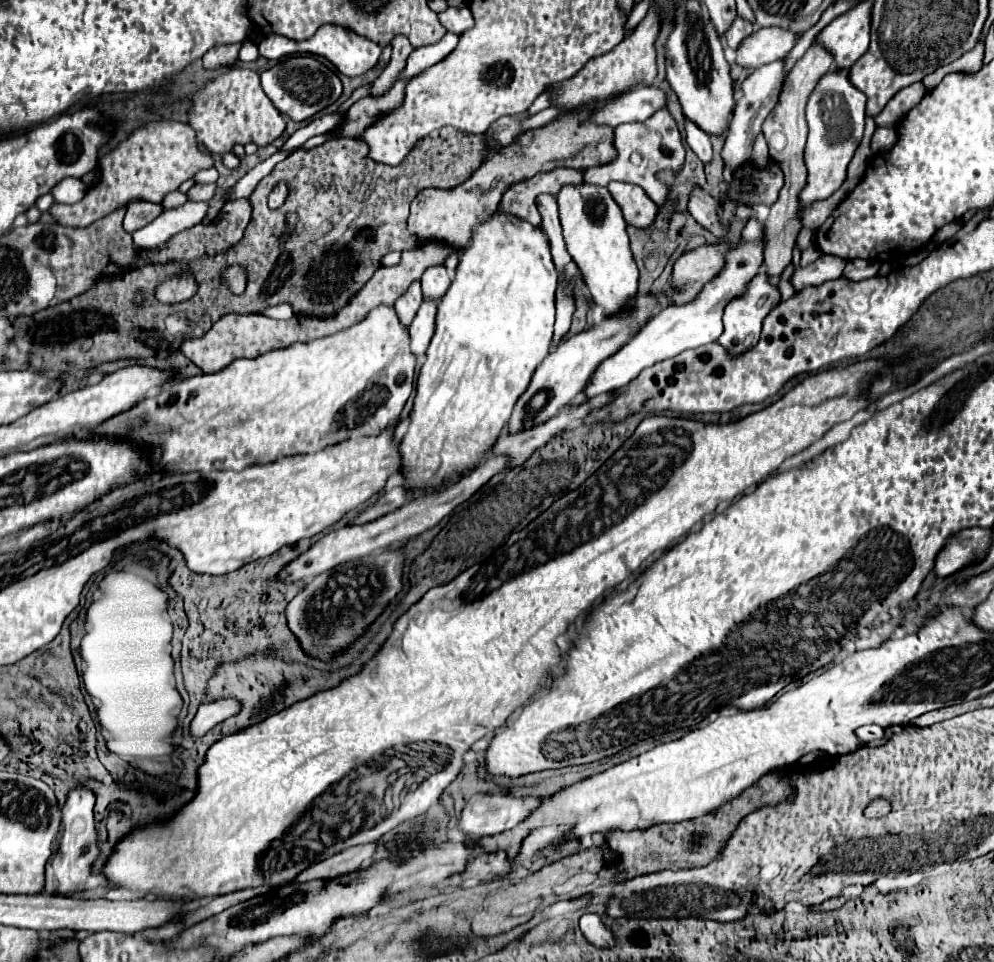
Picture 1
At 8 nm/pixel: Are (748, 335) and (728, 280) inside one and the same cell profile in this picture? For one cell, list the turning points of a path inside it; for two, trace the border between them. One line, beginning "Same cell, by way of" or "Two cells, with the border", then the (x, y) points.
Two cells, with the border (717, 342), (718, 337), (724, 332), (723, 314), (725, 308), (730, 304), (730, 301), (740, 298), (744, 293), (747, 293), (748, 285), (763, 270)

